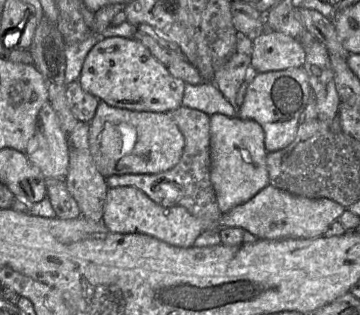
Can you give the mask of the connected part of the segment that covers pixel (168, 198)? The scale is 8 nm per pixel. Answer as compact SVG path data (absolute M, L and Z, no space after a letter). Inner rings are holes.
M181 106L168 113L185 138L185 147L179 163L156 174L123 174L106 178L109 187L134 186L154 202L164 206L183 206L205 223L205 230L220 228L221 212L211 183L210 116L203 111Z

